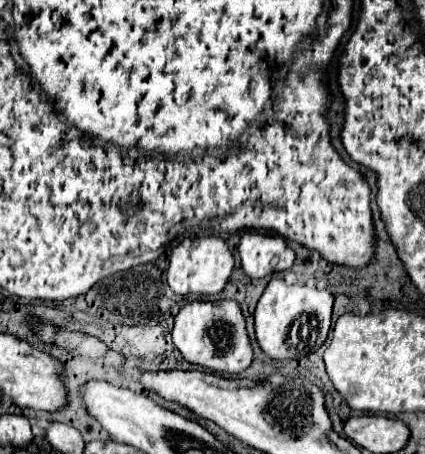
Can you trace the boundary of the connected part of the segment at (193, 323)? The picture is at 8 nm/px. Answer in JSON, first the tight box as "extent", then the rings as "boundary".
{"extent":[174,301,252,375],"boundary":[[[194,301],[180,309],[174,317],[174,345],[188,363],[218,371],[238,375],[252,363],[252,345],[246,335],[244,315],[236,301]]]}

